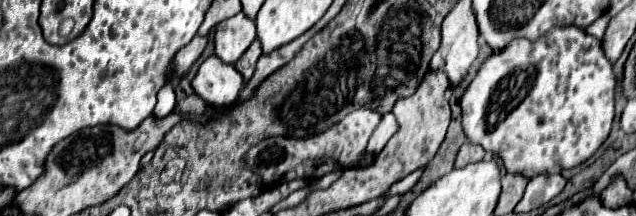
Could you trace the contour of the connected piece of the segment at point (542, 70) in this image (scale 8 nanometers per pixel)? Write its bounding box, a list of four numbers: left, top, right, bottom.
[460,25,616,179]

